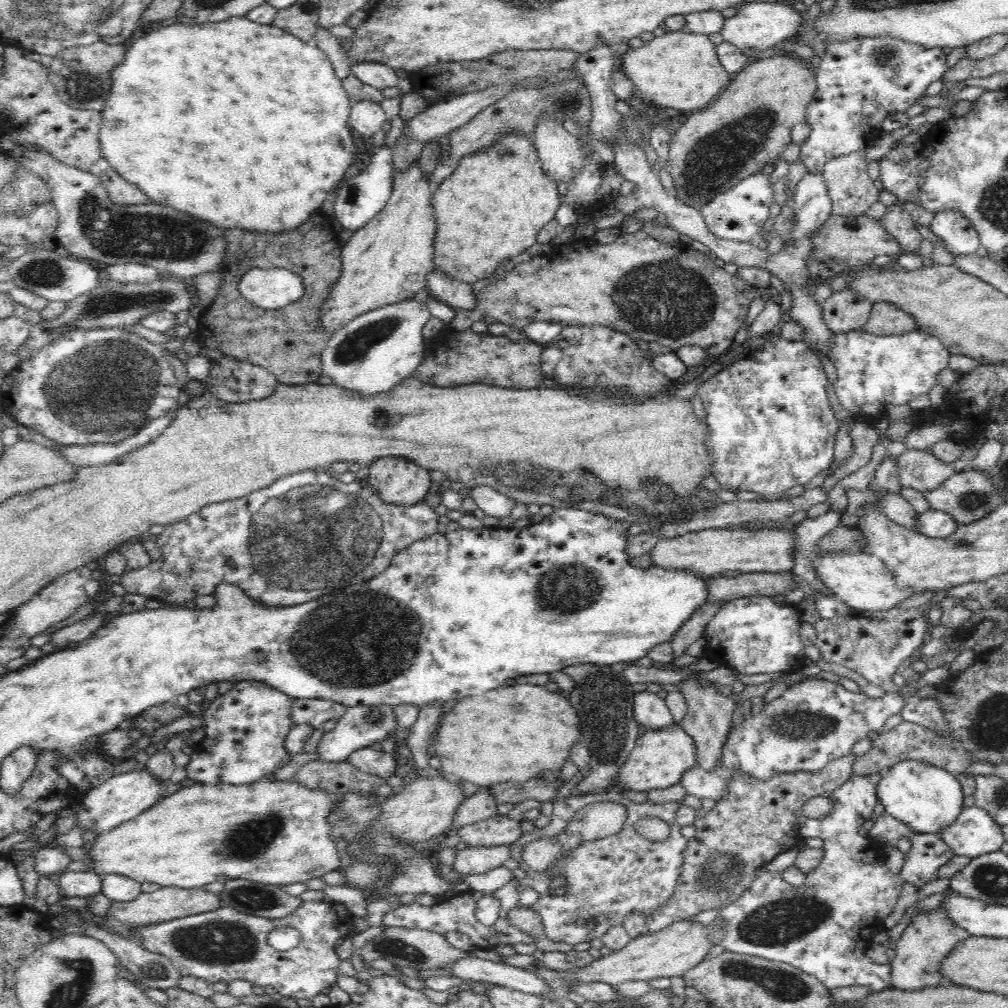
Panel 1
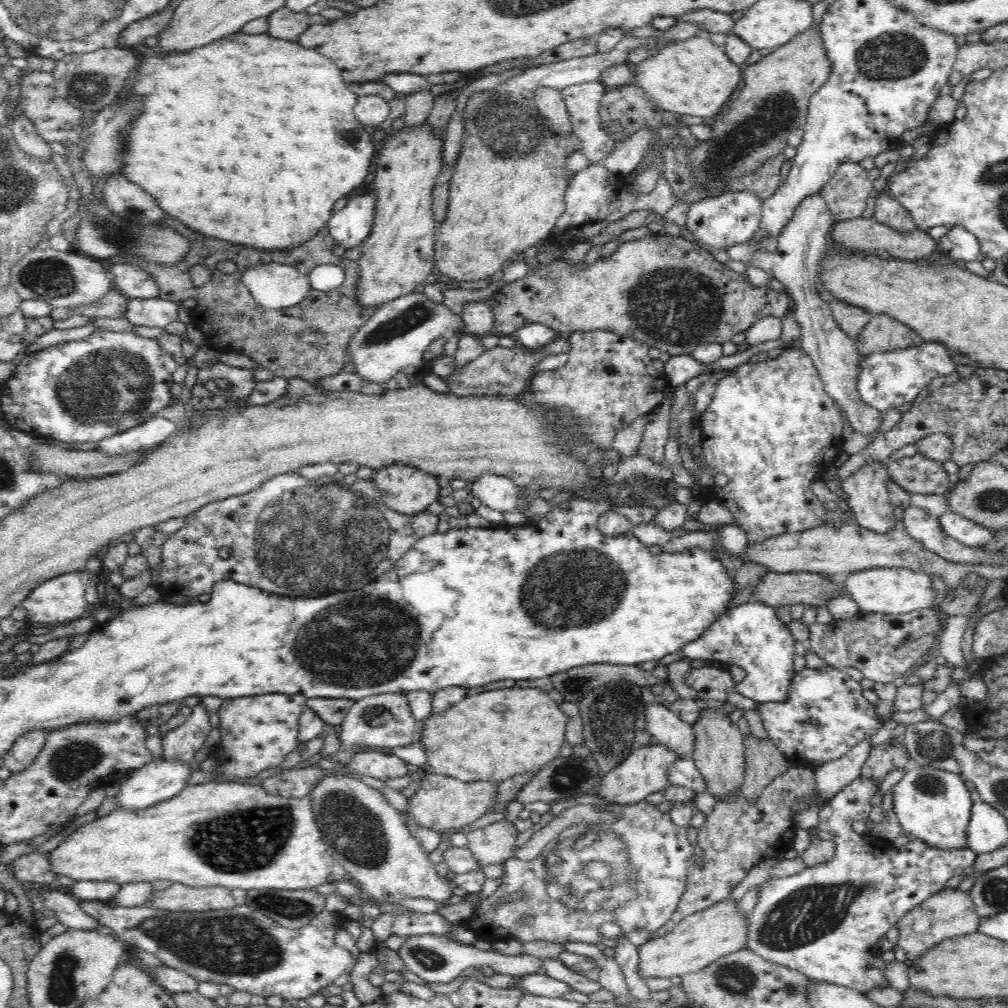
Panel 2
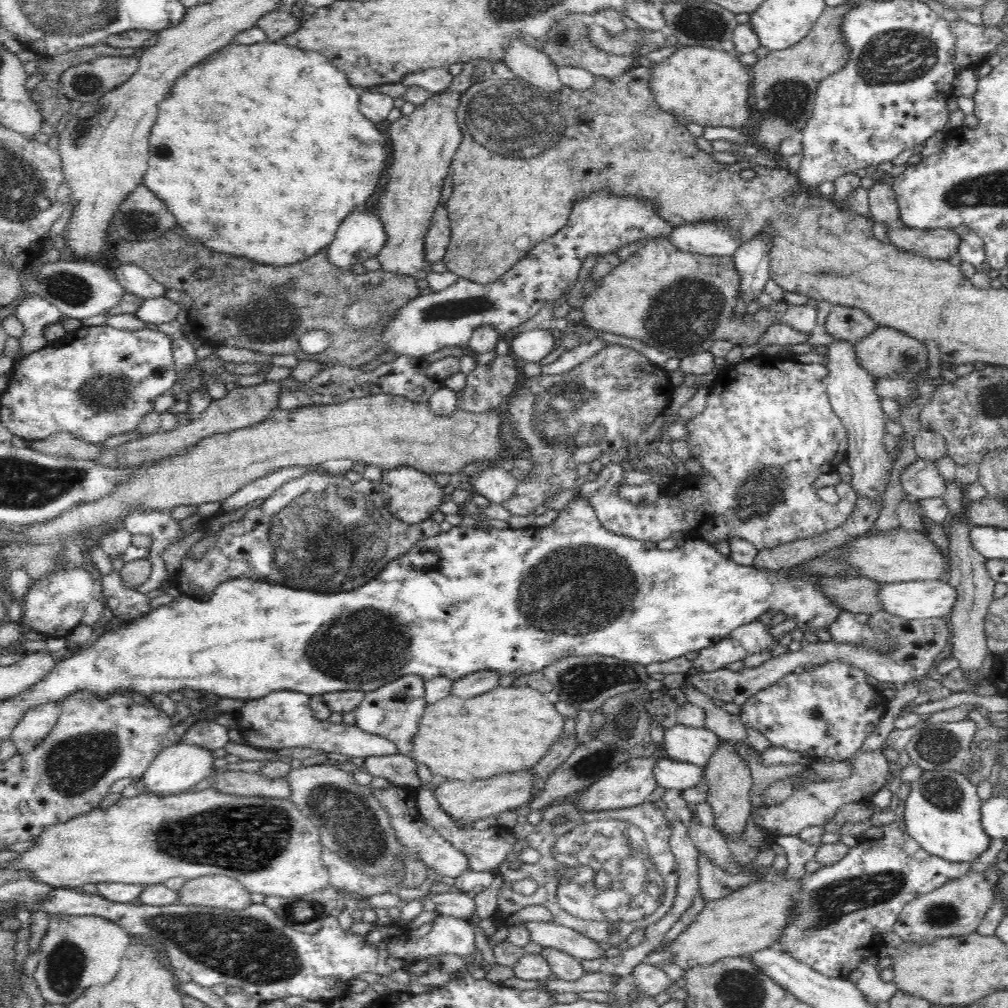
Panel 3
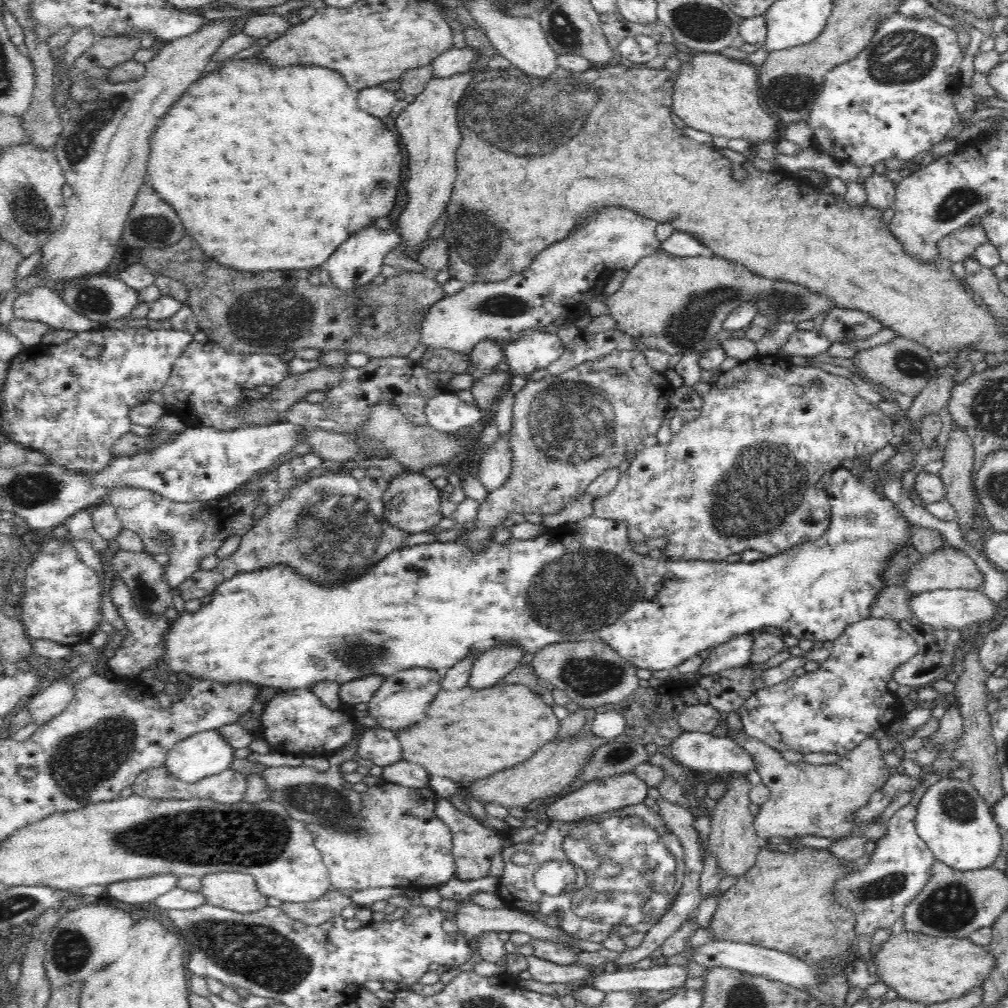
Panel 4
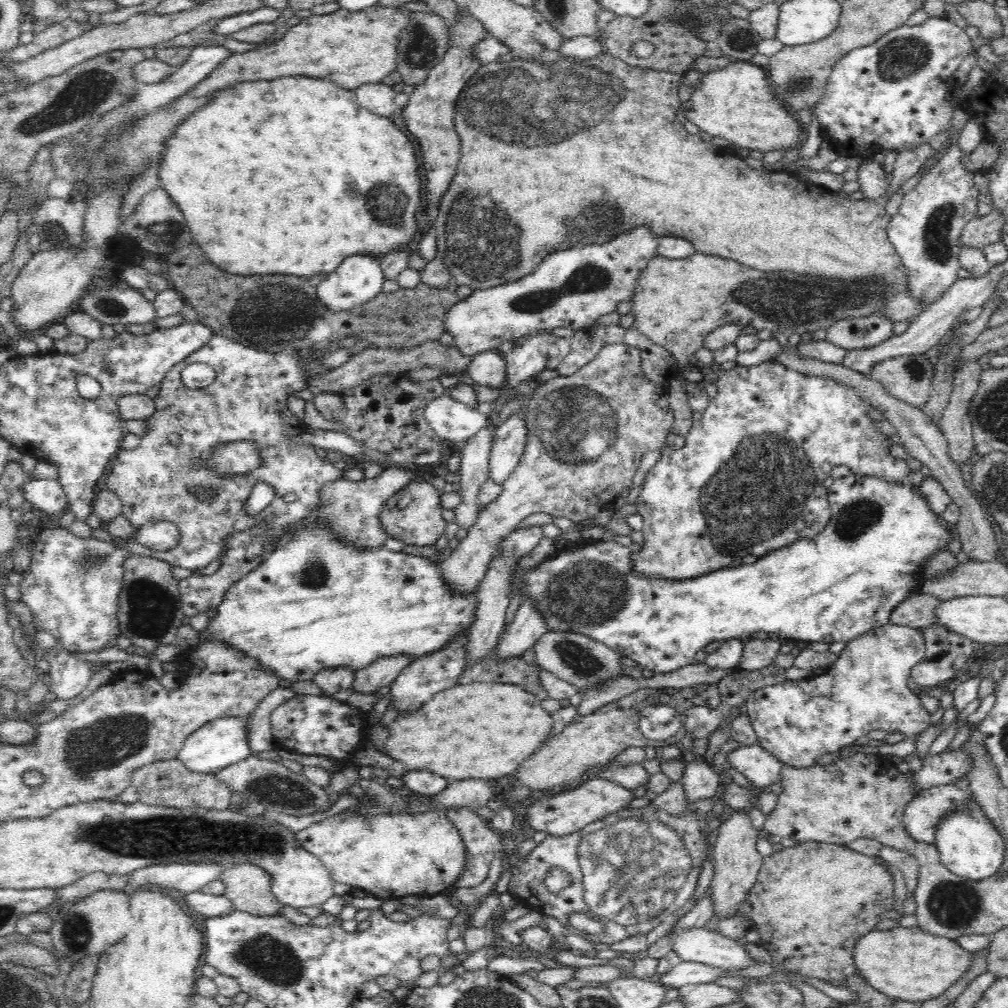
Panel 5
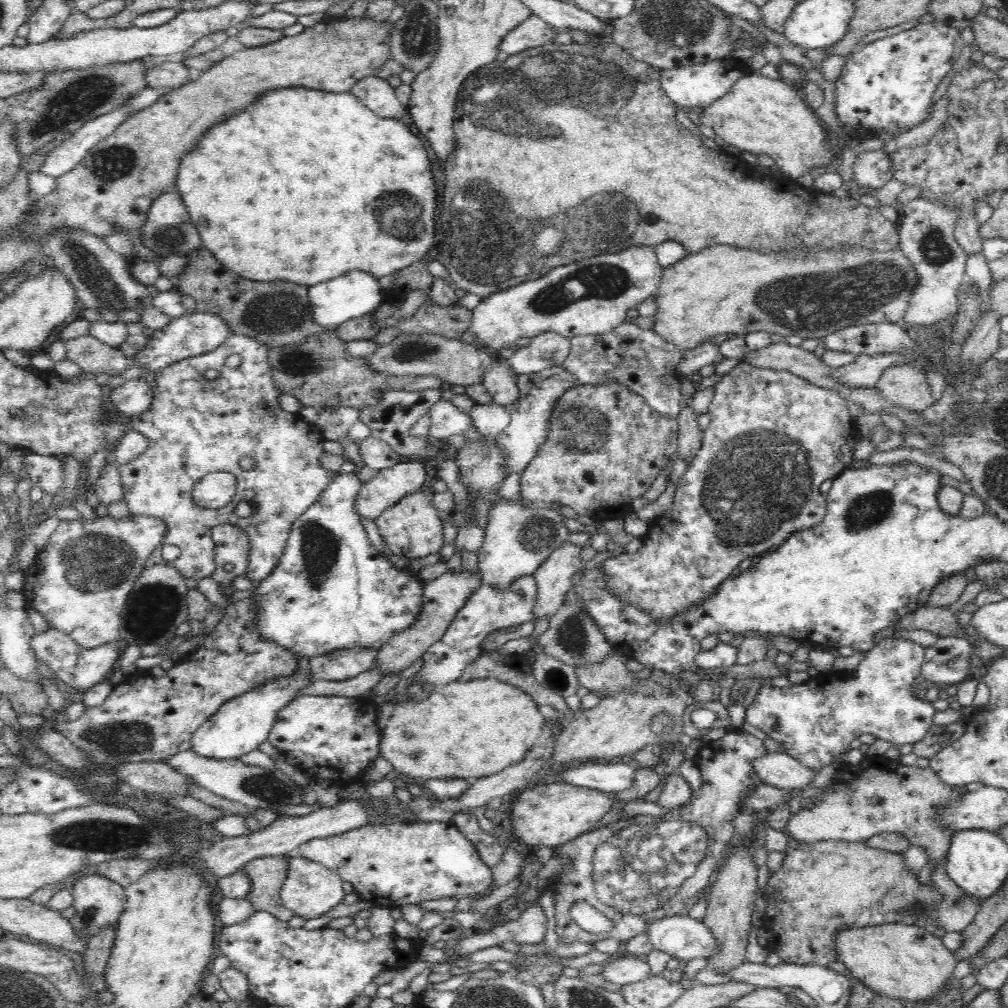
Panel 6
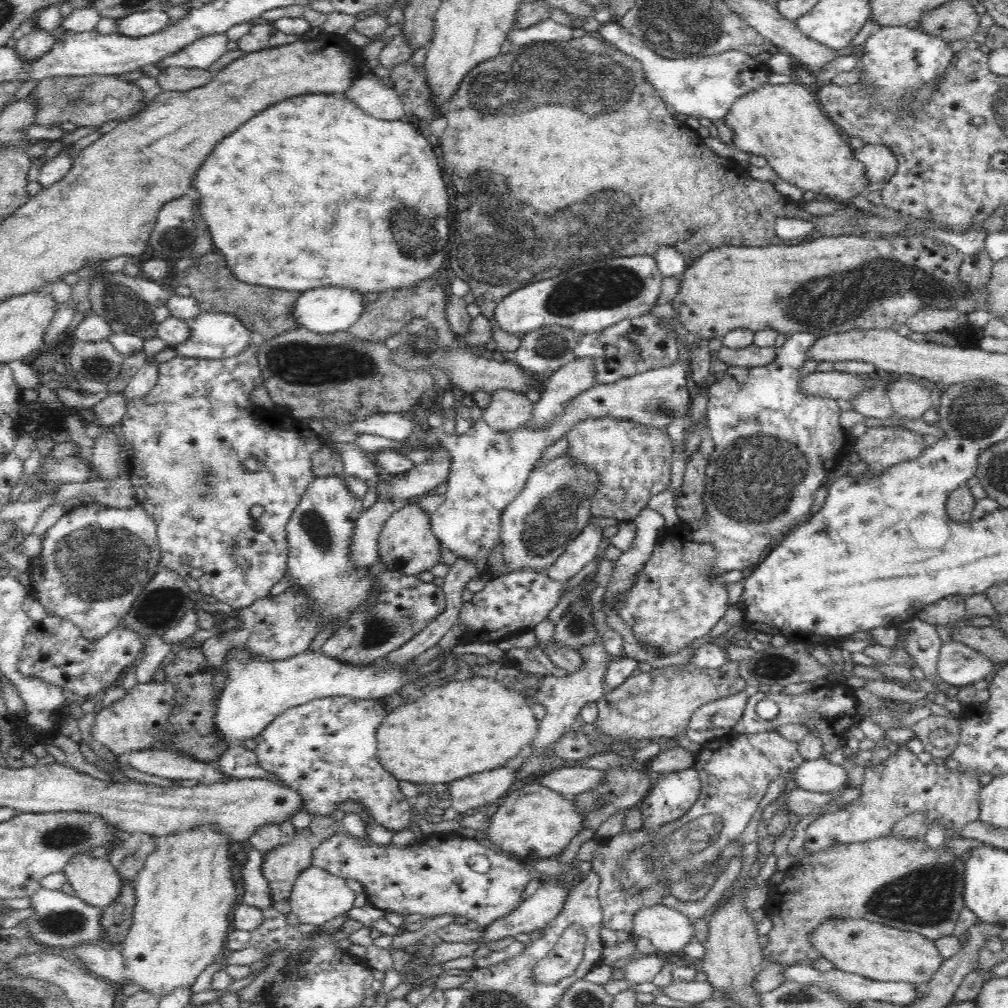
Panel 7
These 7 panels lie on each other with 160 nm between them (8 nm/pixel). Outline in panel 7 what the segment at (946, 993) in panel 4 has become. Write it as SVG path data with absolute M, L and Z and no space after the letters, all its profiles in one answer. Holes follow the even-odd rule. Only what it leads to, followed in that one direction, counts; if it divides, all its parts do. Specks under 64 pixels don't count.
M864 918L829 919L811 935L811 944L835 969L878 982L911 982L924 988L943 964L934 941Z

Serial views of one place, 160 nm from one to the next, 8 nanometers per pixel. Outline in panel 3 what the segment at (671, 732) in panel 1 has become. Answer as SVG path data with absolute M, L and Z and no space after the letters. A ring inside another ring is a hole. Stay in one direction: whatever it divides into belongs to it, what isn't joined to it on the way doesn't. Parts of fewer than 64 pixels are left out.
M656 753L649 757L630 757L627 761L622 761L598 782L586 788L582 796L572 801L573 806L586 811L603 811L625 809L642 804L658 788L658 781L656 781L656 775L654 775L654 766L656 766L660 756L661 753Z

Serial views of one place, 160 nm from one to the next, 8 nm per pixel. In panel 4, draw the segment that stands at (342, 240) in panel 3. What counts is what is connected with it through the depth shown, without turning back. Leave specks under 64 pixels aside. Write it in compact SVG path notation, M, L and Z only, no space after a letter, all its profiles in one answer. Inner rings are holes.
M374 225L364 227L357 230L357 233L351 234L328 257L328 260L321 264L321 267L328 270L334 287L344 291L351 291L362 285L372 283L373 278L381 272L386 254L392 252L400 244L402 244L401 237L395 230L382 230L374 227Z

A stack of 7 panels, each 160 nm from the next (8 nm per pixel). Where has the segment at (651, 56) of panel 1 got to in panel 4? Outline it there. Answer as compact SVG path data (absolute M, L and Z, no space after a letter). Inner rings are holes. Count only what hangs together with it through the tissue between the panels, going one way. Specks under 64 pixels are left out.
M696 52L690 62L681 66L673 88L672 110L686 126L729 140L743 138L750 144L781 137L778 117L760 99L758 70L753 64L728 58L721 52Z

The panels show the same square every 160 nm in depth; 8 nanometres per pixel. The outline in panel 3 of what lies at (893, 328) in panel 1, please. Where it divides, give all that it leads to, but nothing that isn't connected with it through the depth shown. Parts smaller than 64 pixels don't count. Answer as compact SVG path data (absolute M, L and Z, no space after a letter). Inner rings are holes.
M877 325L876 330L855 342L855 346L858 363L876 379L889 377L896 373L914 378L916 374L922 374L928 368L929 354L926 345L922 341L888 326Z

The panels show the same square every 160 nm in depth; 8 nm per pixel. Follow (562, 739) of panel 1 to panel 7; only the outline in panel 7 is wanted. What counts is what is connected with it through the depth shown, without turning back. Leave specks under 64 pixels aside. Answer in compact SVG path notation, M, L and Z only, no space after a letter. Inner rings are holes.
M473 676L465 680L454 680L434 688L412 704L393 710L382 720L377 730L377 755L380 764L398 780L420 784L438 784L464 778L504 766L510 758L525 751L539 727L528 700L514 689L490 677Z

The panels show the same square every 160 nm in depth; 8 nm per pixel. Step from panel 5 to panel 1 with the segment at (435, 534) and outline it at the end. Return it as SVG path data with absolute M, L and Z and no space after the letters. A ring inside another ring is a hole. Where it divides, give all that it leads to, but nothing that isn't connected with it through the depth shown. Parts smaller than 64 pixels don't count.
M402 457L378 458L369 468L367 481L389 504L412 506L429 494L428 470Z

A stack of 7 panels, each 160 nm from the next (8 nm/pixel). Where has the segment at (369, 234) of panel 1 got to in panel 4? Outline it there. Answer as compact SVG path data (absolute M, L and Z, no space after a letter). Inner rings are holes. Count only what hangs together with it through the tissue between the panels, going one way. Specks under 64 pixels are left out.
M472 72L449 78L432 78L424 92L394 117L395 130L408 152L408 178L402 188L403 207L394 222L397 224L395 231L401 237L400 247L406 256L414 256L418 252L420 244L429 238L430 230L450 200L456 180L457 152L462 142L457 107L472 80Z

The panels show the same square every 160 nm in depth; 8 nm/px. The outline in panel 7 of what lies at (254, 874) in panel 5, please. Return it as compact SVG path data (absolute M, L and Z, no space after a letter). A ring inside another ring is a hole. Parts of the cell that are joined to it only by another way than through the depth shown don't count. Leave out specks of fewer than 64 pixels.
M311 815L311 824L309 827L299 830L289 841L265 853L262 863L262 872L270 887L272 908L282 912L284 915L291 913L290 896L294 883L304 869L312 866L315 846L320 845L321 842L326 841L327 838L330 838L340 831L348 833L342 827L342 824L336 822L332 816Z

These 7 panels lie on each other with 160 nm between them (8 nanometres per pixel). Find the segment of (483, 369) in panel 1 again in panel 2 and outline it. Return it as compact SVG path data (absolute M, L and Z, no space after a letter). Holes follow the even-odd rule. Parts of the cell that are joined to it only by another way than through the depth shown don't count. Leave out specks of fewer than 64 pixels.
M556 338L552 343L546 344L542 349L529 349L522 345L515 344L511 348L497 345L491 349L484 349L484 352L471 360L463 367L454 369L452 374L444 377L449 392L460 397L472 395L488 395L492 397L512 398L517 397L529 389L530 382L536 374L536 366L540 360L547 355L566 353L570 350L567 339Z

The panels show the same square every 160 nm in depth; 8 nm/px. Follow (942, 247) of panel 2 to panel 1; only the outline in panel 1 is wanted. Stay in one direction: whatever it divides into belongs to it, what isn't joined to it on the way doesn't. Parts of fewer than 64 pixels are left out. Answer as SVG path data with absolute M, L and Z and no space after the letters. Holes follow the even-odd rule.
M938 211L929 228L954 255L974 254L981 246L976 229L958 211Z

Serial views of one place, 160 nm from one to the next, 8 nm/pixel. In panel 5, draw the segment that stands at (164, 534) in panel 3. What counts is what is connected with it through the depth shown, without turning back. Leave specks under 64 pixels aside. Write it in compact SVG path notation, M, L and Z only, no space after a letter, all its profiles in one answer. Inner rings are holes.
M214 335L208 342L195 350L190 356L178 362L168 371L160 384L159 394L155 398L156 413L148 418L148 431L142 437L140 446L134 450L121 449L118 457L114 460L112 472L106 480L106 489L116 493L120 497L123 509L121 514L127 518L132 530L148 524L148 522L170 521L180 531L180 542L173 550L165 552L151 550L135 544L128 539L125 546L132 555L139 554L144 557L164 560L172 566L199 572L214 560L219 558L219 553L224 551L226 540L234 532L248 530L259 522L266 523L265 559L280 546L280 540L292 525L308 518L320 504L320 490L328 482L336 482L344 475L344 471L334 468L332 462L320 458L316 454L316 447L308 443L294 443L294 436L300 434L305 427L302 422L297 422L295 415L288 408L287 399L289 394L302 390L306 384L306 369L298 354L282 349L272 353L262 350L260 347L244 346L234 342L225 336ZM194 362L202 362L212 366L216 377L211 385L205 388L190 389L184 385L180 372ZM176 433L180 435L180 444L172 444L168 436ZM232 442L256 442L261 450L263 462L257 470L248 474L232 474L233 478L226 478L223 474L214 473L208 469L208 462L212 452L218 446L226 446ZM258 482L270 484L275 491L275 498L270 506L264 508L256 516L250 516L244 511L244 506L251 496L252 490ZM192 487L210 489L214 500L210 504L201 503L201 500L190 490Z

